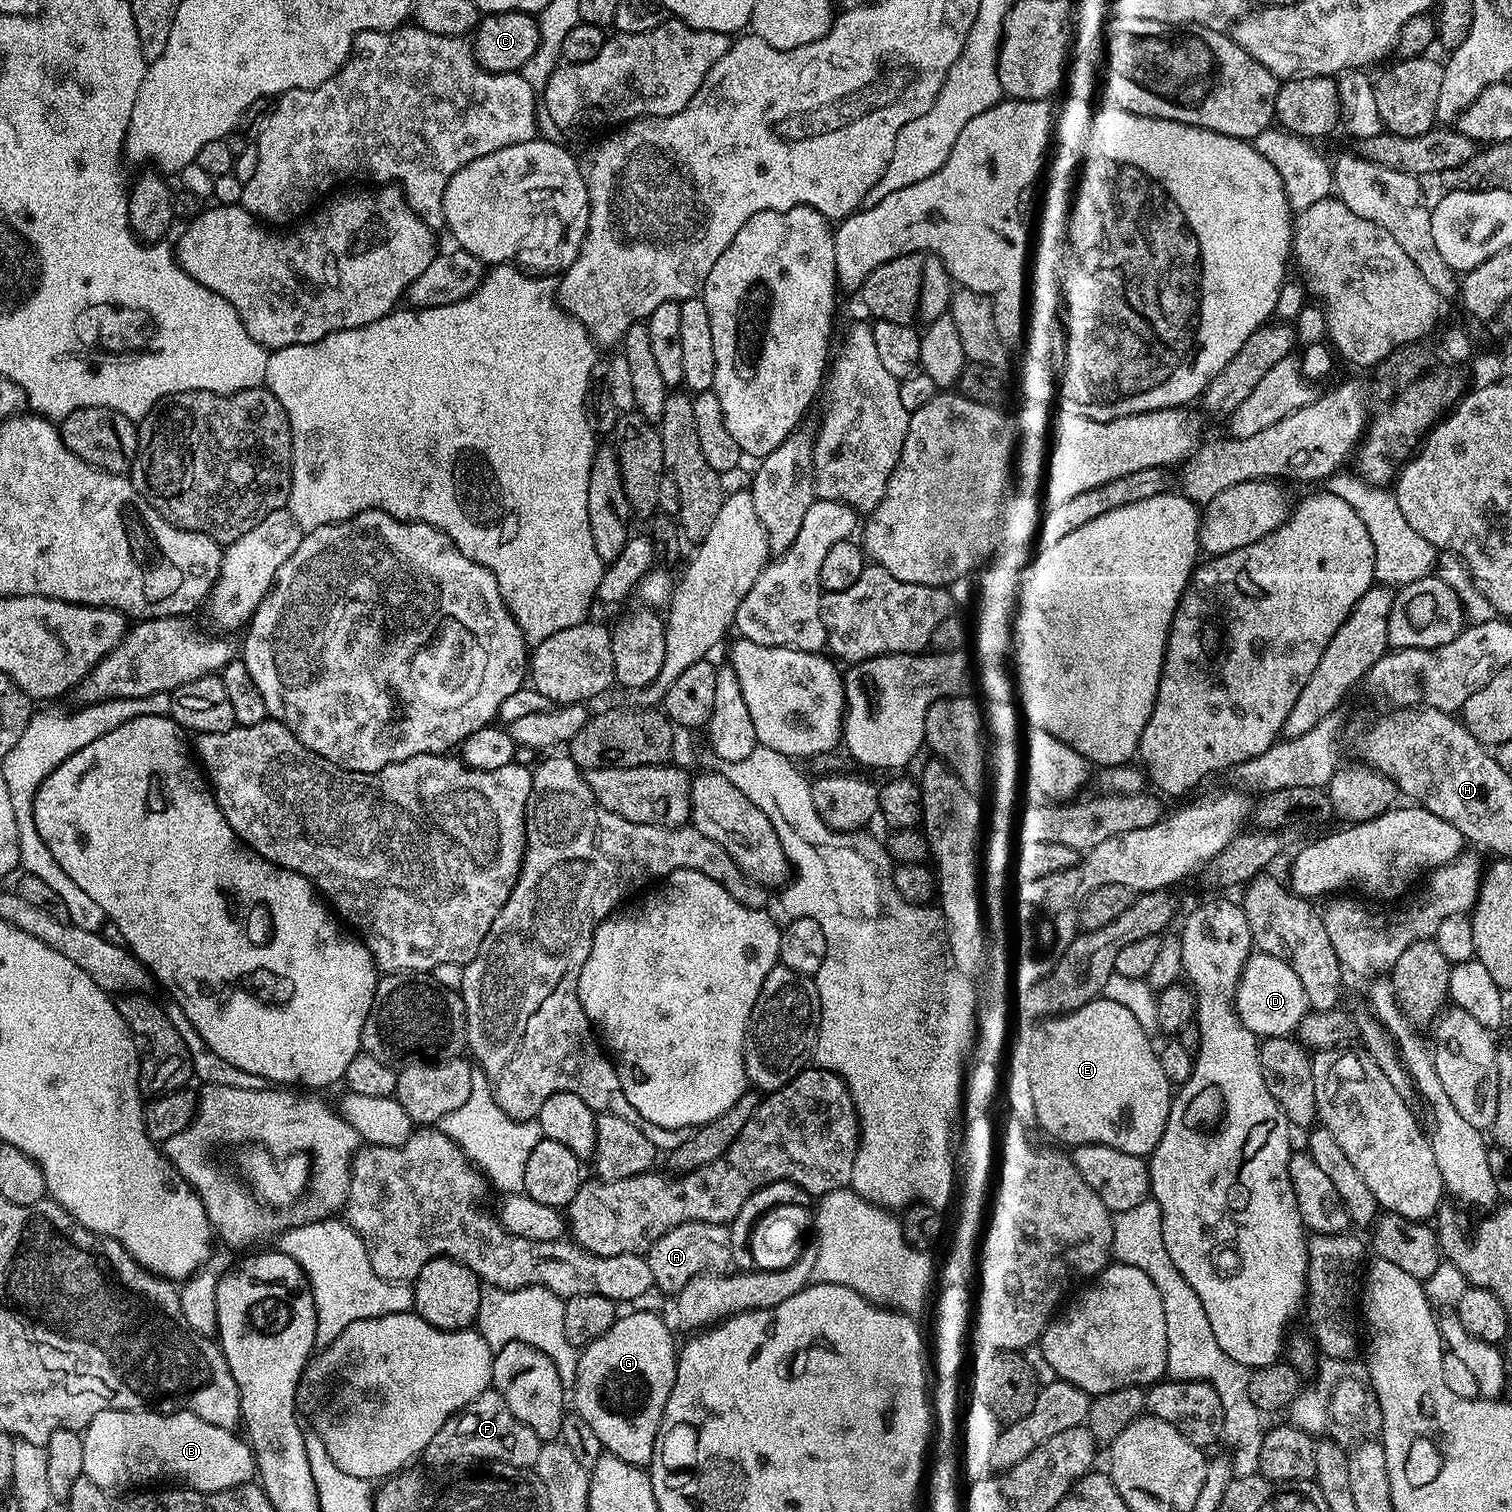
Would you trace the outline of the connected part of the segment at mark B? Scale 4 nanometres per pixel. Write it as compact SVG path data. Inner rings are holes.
M102 1410L84 1429L82 1446L82 1466L84 1475L104 1492L115 1493L115 1488L148 1486L151 1480L175 1482L192 1488L196 1492L221 1492L227 1488L238 1488L256 1476L256 1459L252 1457L252 1446L247 1439L236 1437L235 1431L214 1426L192 1412L161 1412L159 1410Z

